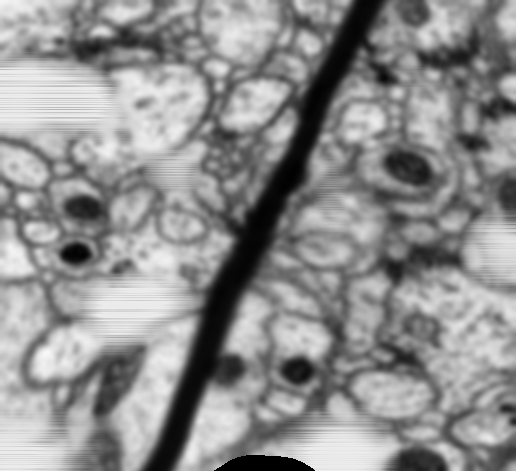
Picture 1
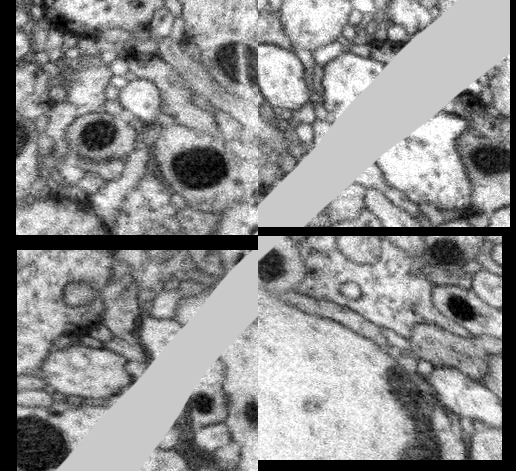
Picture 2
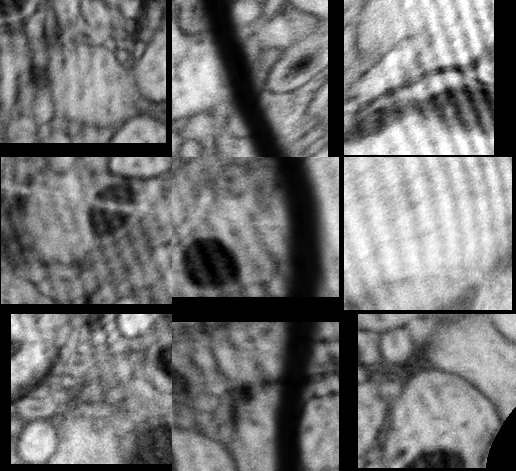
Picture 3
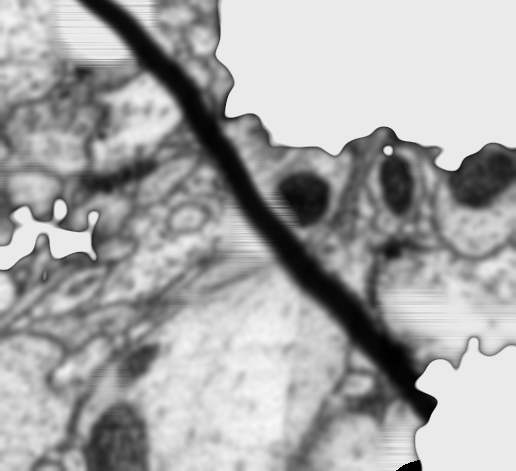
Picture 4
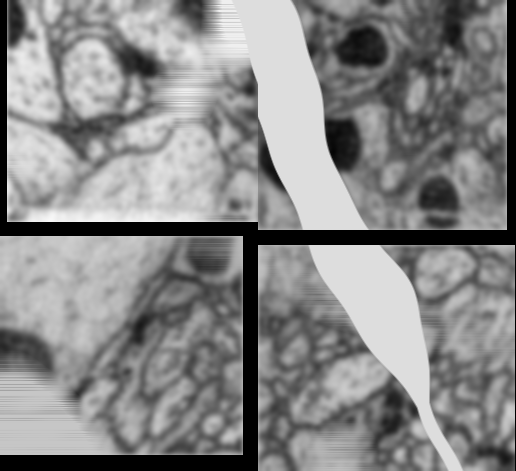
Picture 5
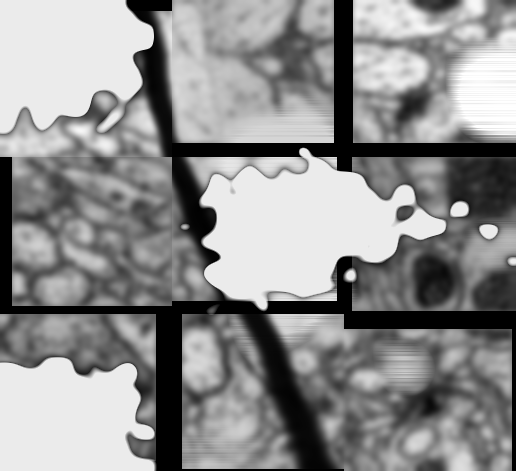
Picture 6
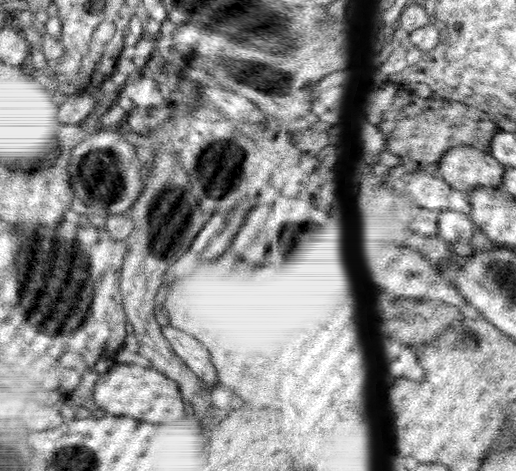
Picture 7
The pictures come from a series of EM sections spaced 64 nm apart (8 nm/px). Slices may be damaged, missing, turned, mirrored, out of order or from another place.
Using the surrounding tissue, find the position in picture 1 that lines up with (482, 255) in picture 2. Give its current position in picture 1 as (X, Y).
(53, 202)

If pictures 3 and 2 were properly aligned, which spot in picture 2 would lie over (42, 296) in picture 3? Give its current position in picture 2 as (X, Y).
(152, 11)

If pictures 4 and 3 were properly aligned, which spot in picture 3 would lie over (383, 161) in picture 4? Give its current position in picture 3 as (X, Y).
(164, 348)

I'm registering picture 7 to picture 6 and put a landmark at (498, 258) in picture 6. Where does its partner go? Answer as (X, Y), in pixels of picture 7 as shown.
(31, 193)

